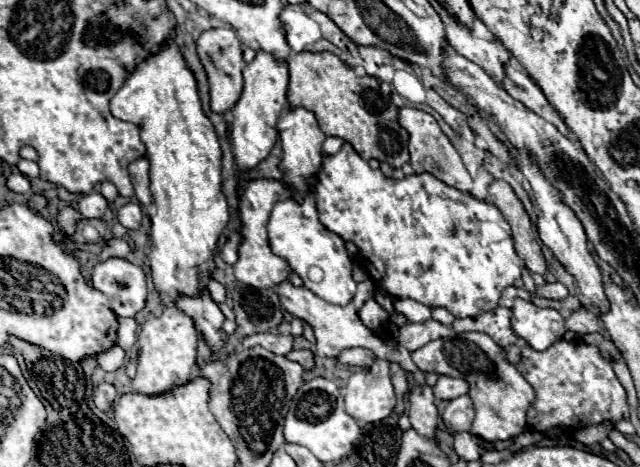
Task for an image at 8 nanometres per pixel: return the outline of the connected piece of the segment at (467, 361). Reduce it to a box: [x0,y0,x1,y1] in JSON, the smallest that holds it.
[410,333,534,443]

